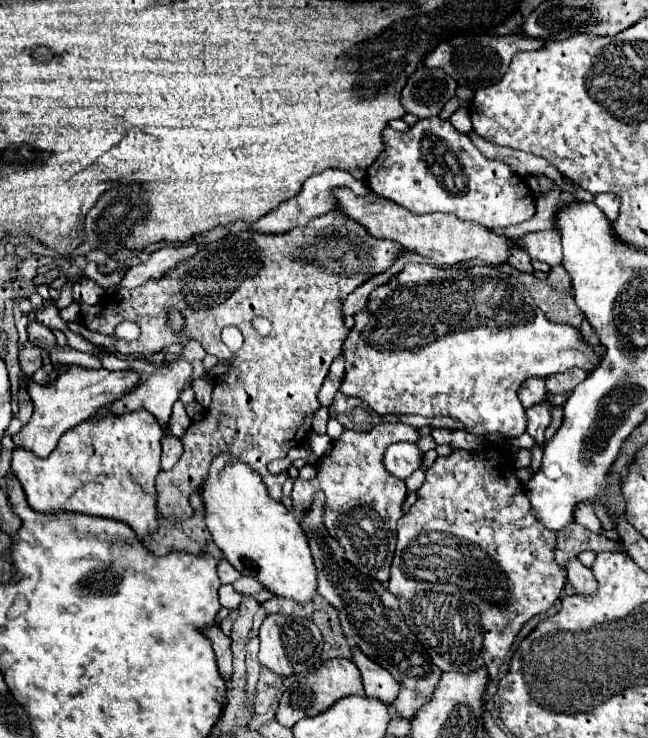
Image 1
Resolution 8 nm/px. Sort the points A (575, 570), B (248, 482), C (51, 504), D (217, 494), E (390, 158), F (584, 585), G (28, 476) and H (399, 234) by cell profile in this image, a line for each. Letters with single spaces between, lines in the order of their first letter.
A F
B D
C G
E
H

